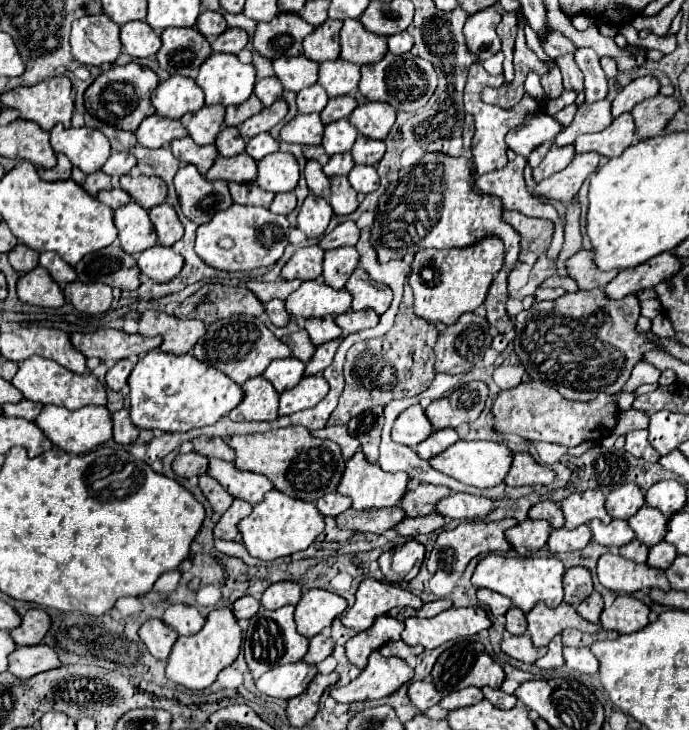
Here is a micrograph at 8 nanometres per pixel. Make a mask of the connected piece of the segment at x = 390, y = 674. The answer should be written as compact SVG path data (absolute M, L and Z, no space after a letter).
M377 650L369 656L367 668L347 686L331 688L331 696L341 702L359 702L359 700L379 700L393 694L405 682L413 678L413 670L401 658L385 658Z

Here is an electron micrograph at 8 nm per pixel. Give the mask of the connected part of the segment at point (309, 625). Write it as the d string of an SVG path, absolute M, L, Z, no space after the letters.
M309 590L303 594L295 608L295 622L297 632L305 638L313 638L323 628L331 626L333 618L339 616L347 608L347 600L339 594L327 592L327 590Z

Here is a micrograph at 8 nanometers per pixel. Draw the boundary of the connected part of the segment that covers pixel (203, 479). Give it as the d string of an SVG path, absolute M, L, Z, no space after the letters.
M209 474L199 476L199 486L201 486L203 494L207 496L207 500L211 502L211 506L213 506L213 510L215 510L215 512L223 514L223 512L231 506L233 496L231 496L231 494L227 494L227 490L225 490L219 482L215 482L215 478L213 478L213 476L209 476Z

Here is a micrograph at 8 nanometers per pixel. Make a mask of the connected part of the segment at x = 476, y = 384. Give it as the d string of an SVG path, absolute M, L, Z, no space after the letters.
M473 380L455 388L449 396L433 400L425 414L435 430L457 428L463 422L473 422L485 408L489 388L485 382Z

